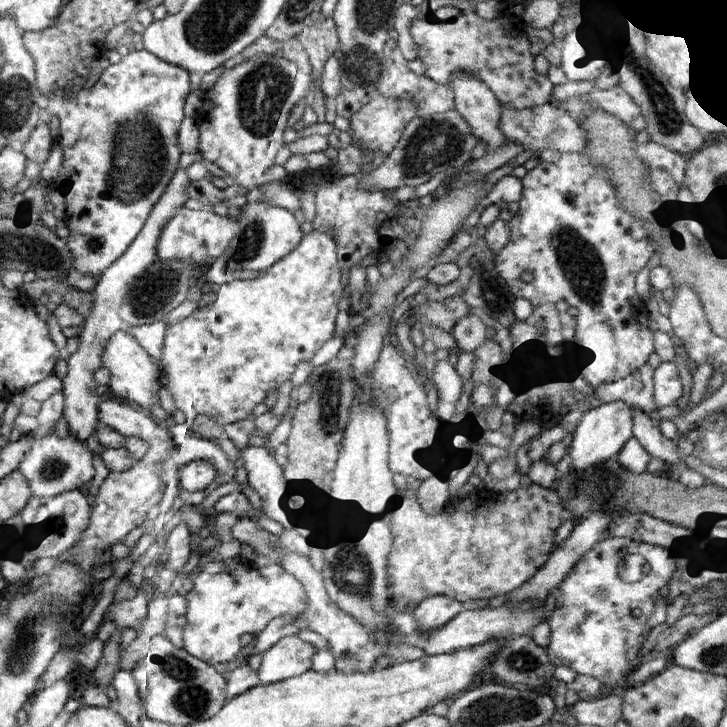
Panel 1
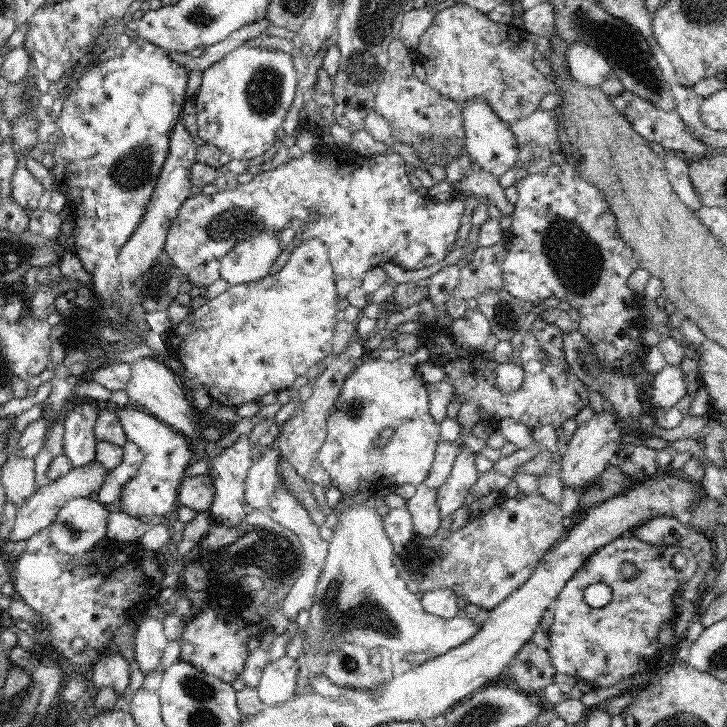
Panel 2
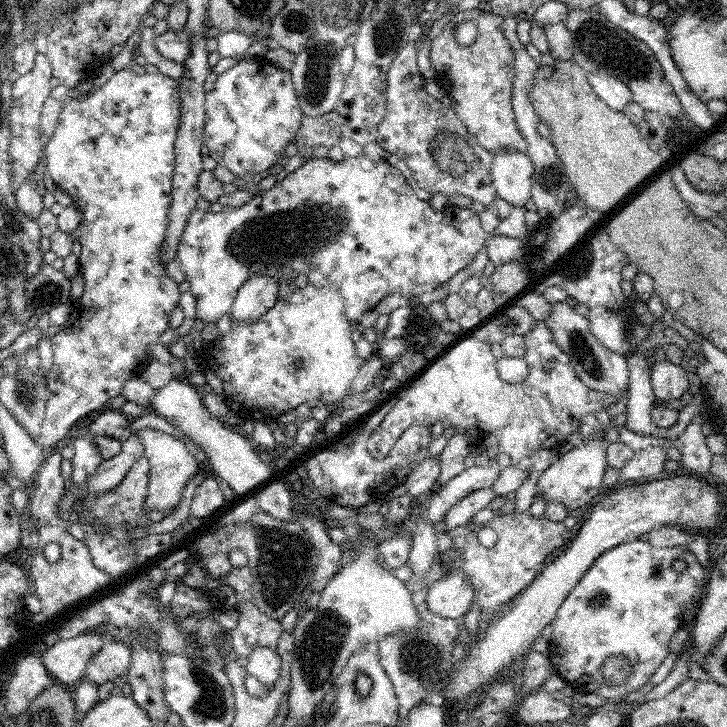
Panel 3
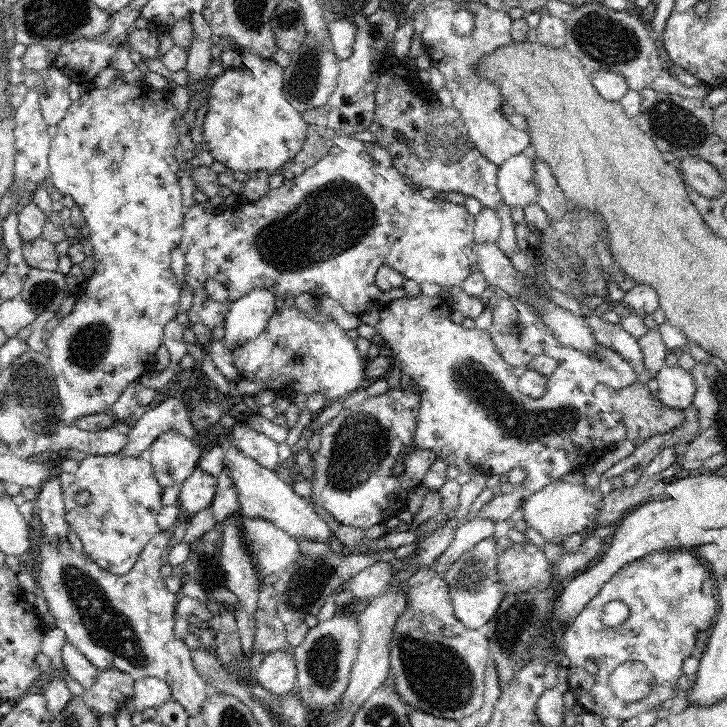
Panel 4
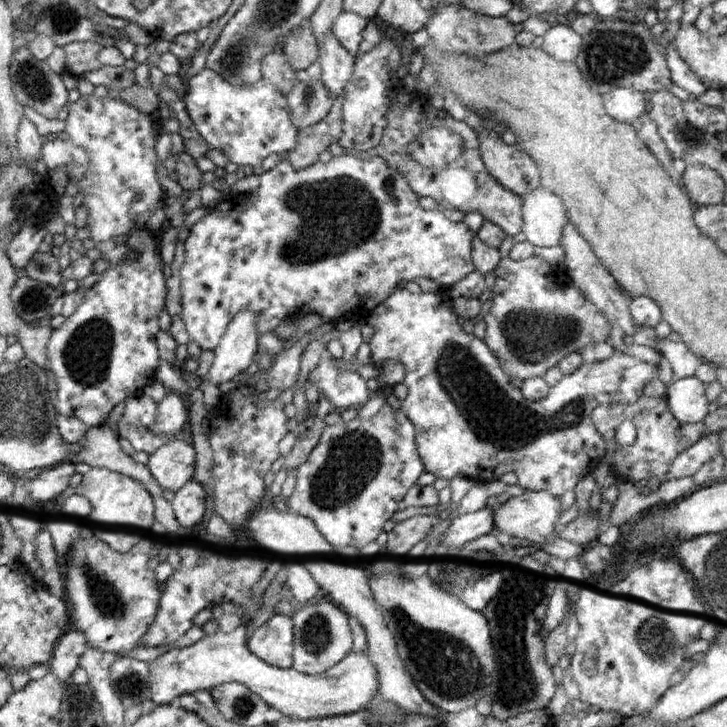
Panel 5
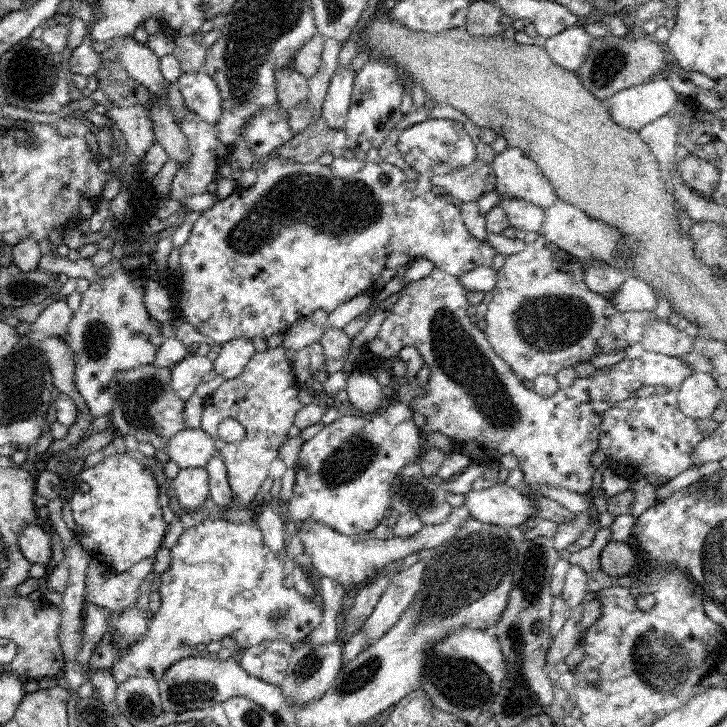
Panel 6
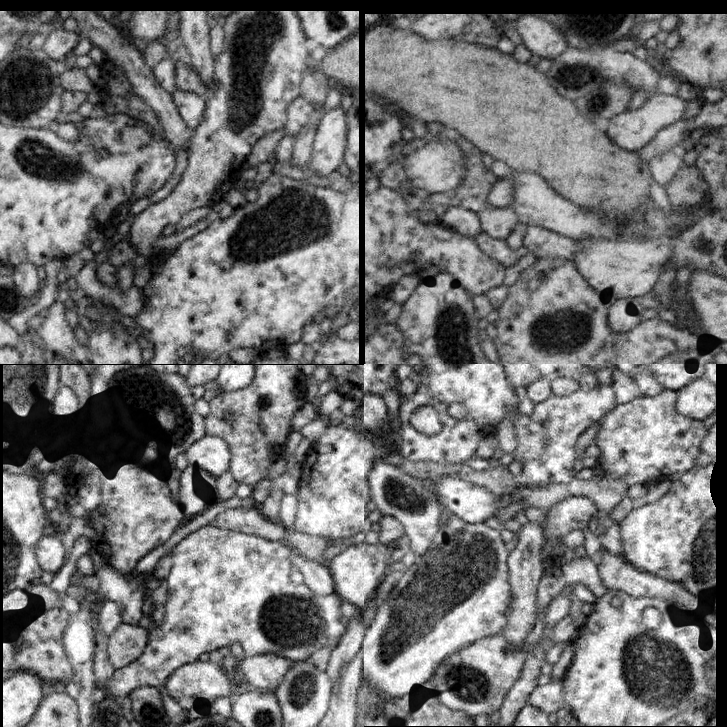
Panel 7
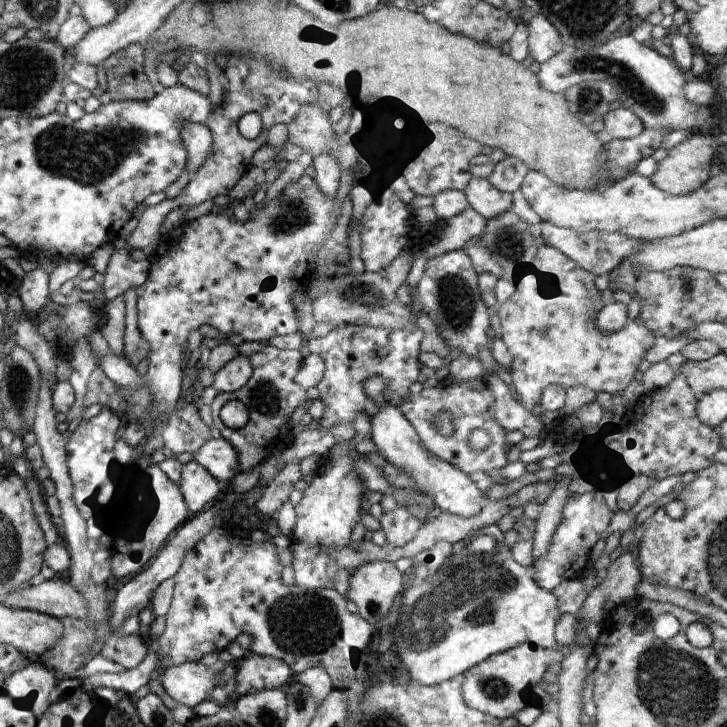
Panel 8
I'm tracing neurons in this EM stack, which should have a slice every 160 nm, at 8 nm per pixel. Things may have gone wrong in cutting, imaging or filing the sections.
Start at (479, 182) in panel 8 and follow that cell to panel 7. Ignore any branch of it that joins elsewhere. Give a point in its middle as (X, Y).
(498, 223)

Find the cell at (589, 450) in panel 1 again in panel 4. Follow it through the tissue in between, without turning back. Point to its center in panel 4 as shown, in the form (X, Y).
(561, 509)

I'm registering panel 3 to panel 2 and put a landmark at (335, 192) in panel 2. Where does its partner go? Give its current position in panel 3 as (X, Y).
(343, 207)

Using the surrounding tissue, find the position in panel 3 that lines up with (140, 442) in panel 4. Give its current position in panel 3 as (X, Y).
(142, 446)

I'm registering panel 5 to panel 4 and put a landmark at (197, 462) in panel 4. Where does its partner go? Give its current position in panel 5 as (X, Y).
(188, 473)

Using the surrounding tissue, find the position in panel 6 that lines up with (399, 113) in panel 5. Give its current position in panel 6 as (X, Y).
(400, 108)

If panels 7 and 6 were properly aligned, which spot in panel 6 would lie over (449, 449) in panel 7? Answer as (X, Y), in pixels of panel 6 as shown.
(460, 451)

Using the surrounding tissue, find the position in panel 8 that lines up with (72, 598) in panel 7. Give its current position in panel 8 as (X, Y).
(70, 597)

